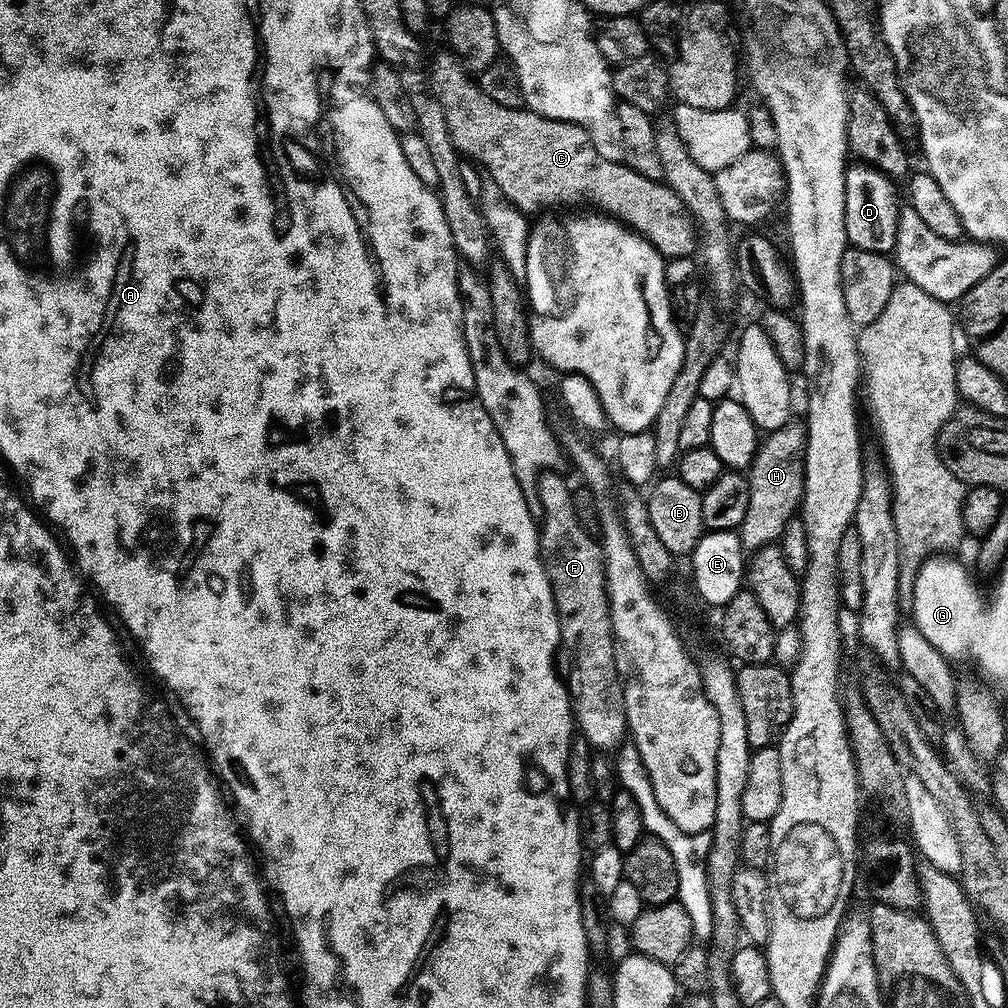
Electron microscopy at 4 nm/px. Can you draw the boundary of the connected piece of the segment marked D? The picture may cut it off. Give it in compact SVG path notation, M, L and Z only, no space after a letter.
M863 162L849 167L848 173L844 176L844 193L846 194L844 225L851 247L885 254L893 251L898 215L895 187L897 188L897 185L876 167Z

